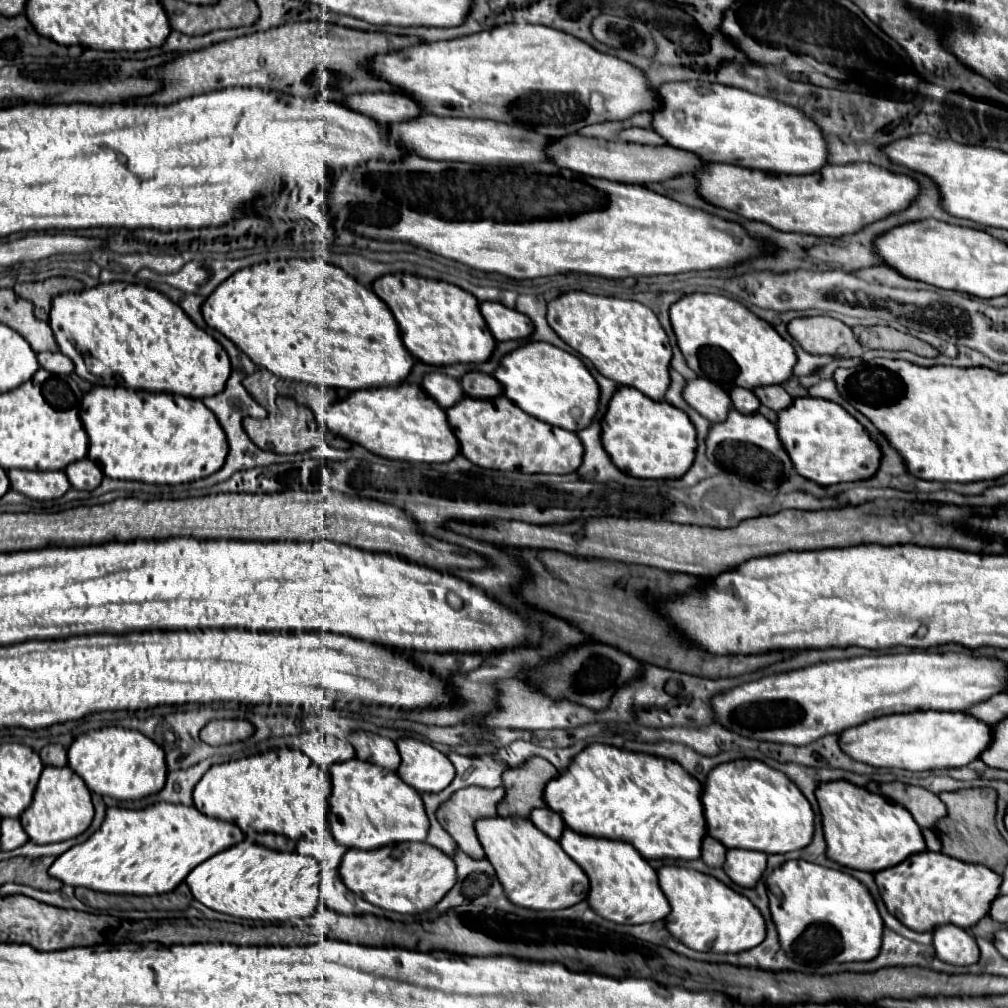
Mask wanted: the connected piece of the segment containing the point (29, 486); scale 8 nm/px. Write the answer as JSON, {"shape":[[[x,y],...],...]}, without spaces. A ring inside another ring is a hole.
{"shape":[[[8,470],[10,490],[16,490],[32,500],[54,500],[68,492],[70,484],[62,470],[32,472],[32,470]]]}

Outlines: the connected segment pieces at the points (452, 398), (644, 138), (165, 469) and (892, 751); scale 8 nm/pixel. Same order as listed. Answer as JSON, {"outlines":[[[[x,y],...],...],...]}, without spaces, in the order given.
{"outlines":[[[[428,372],[428,374],[424,374],[422,388],[444,410],[454,406],[464,396],[464,392],[460,388],[460,382],[456,378],[452,378],[452,376],[448,376],[448,374],[442,374],[442,372]]],[[[628,128],[628,130],[622,130],[620,132],[620,140],[636,142],[636,144],[650,144],[650,146],[666,144],[666,140],[660,138],[660,134],[656,134],[654,130],[646,130],[646,128]]],[[[94,386],[82,398],[80,420],[90,440],[88,458],[92,462],[98,462],[102,474],[114,480],[138,480],[148,484],[184,484],[218,472],[224,466],[224,458],[228,454],[226,434],[218,424],[216,416],[200,400],[192,400],[186,396]]],[[[890,714],[886,718],[874,718],[862,726],[852,726],[840,734],[840,748],[858,762],[880,766],[880,768],[902,768],[902,770],[936,770],[936,768],[962,768],[990,746],[992,726],[972,718],[970,714]]]]}

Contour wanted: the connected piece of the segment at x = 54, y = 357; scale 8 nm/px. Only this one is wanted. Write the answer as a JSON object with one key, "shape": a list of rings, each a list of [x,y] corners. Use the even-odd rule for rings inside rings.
{"shape":[[[40,352],[38,362],[40,362],[40,368],[50,370],[54,374],[70,374],[74,370],[72,360],[62,352]]]}

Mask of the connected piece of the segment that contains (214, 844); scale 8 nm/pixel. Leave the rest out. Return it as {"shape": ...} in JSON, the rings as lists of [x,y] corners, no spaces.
{"shape":[[[158,802],[144,810],[108,808],[106,818],[86,842],[72,846],[50,866],[50,876],[70,886],[84,886],[110,894],[166,894],[172,892],[198,864],[244,840],[230,822],[214,820],[194,806]]]}

